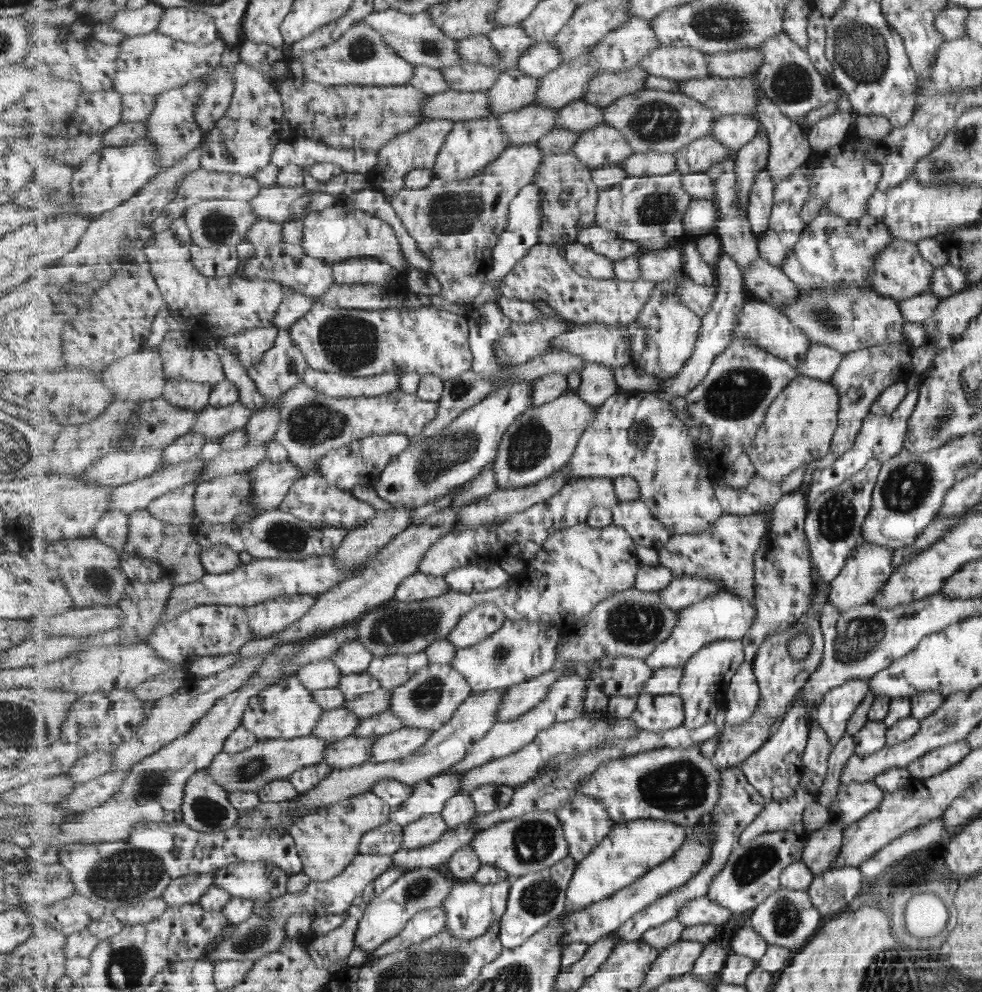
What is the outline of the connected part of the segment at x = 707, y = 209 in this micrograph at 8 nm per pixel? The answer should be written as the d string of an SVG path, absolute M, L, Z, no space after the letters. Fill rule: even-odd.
M693 200L683 217L683 228L685 228L687 235L701 238L714 233L717 221L719 221L719 208L714 201Z

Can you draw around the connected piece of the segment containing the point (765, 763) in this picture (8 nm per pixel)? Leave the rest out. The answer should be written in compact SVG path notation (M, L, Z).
M794 701L791 710L780 722L776 732L753 756L741 764L748 781L765 796L769 802L783 798L795 797L796 790L801 784L805 772L804 752L810 737L809 718L810 708L801 701Z

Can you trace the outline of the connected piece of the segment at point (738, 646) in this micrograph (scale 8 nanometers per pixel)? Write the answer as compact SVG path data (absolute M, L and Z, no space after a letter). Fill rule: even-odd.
M723 639L710 642L687 661L687 665L684 667L685 677L683 677L678 692L684 700L685 723L683 723L683 727L699 729L715 720L717 712L727 703L733 677L745 662L745 646L742 639Z

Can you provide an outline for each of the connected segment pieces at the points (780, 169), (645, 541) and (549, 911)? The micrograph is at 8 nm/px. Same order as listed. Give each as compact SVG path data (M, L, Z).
M758 90L760 100L758 100L757 116L762 123L764 129L768 130L770 138L770 155L768 158L767 169L771 171L771 181L777 186L783 181L787 181L787 177L791 177L804 162L814 156L815 150L810 145L808 138L808 129L803 128L797 122L794 122L792 117L787 116L775 103L766 97L764 90Z
M640 498L633 501L620 501L613 509L614 523L623 526L639 545L660 551L673 536L672 532L659 520L651 507Z
M567 858L541 872L531 873L511 880L510 897L506 913L502 916L501 941L504 948L515 948L531 939L552 920L566 911L567 889L577 868L576 860Z

